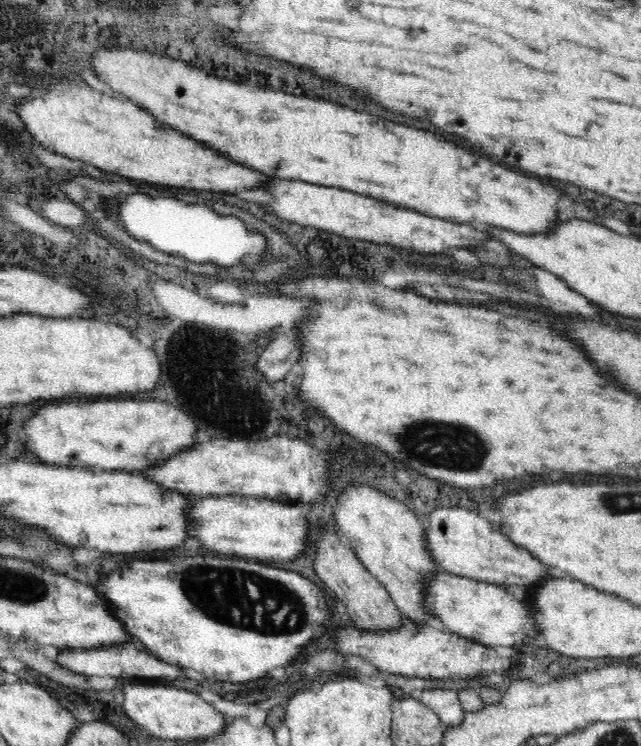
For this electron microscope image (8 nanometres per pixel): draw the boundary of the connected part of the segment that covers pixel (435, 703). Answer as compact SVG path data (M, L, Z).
M448 688L424 689L418 698L440 717L444 728L458 726L465 712L458 693Z

